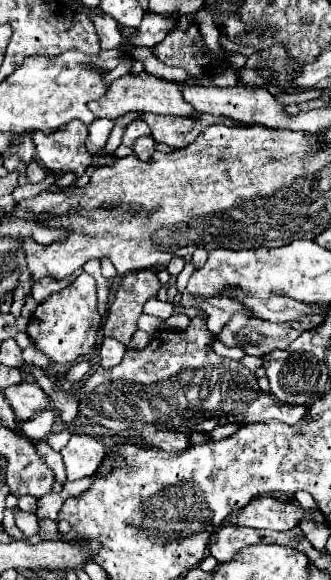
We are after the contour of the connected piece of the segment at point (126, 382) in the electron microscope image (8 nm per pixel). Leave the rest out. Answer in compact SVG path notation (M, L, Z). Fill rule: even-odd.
M194 317L184 331L160 331L144 349L126 351L118 367L98 367L82 383L78 395L80 413L114 433L124 429L210 433L216 425L230 421L240 425L270 419L286 425L306 421L308 407L288 405L272 393L264 393L254 373L238 361L218 357L210 349L212 337L202 317Z

